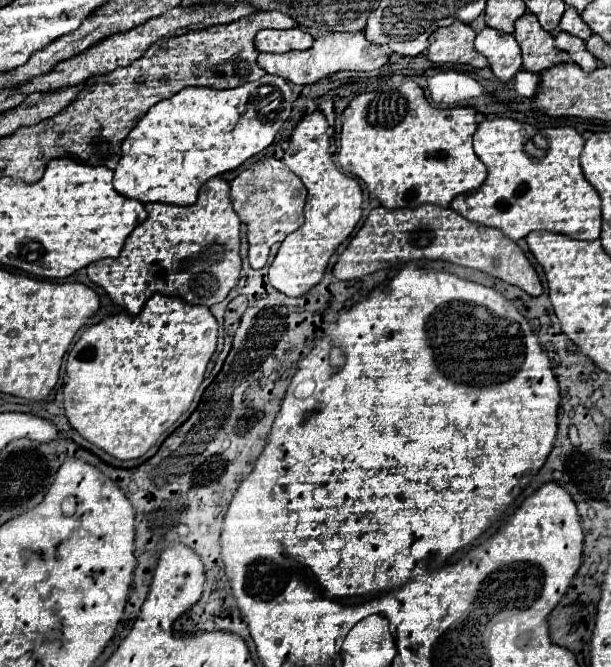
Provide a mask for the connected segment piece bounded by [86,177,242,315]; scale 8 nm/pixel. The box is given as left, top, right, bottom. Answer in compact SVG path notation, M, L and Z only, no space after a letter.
M212 177L200 187L198 201L194 205L178 207L166 203L148 203L146 205L148 219L132 231L122 253L116 259L100 259L86 267L90 281L100 285L110 295L110 299L130 315L136 315L144 307L144 301L148 301L154 293L180 297L186 299L188 303L206 307L224 301L228 291L238 283L242 269L242 261L238 255L240 219L232 209L228 191L230 191L228 181L224 181L222 177Z

